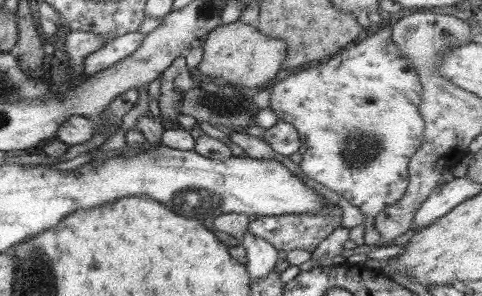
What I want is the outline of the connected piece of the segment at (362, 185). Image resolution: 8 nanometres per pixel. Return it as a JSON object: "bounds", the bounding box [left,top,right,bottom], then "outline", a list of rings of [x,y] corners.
{"bounds":[269,23,426,245],"outline":[[[384,23],[369,32],[367,39],[347,46],[317,67],[291,74],[269,86],[271,109],[277,118],[291,123],[299,132],[302,145],[309,147],[299,164],[305,177],[329,187],[362,211],[366,218],[364,243],[367,245],[381,243],[380,233],[372,226],[374,217],[397,203],[407,191],[409,161],[423,143],[426,126],[419,113],[421,81],[413,65],[399,56],[399,49],[390,38],[391,29],[392,26]]]}

